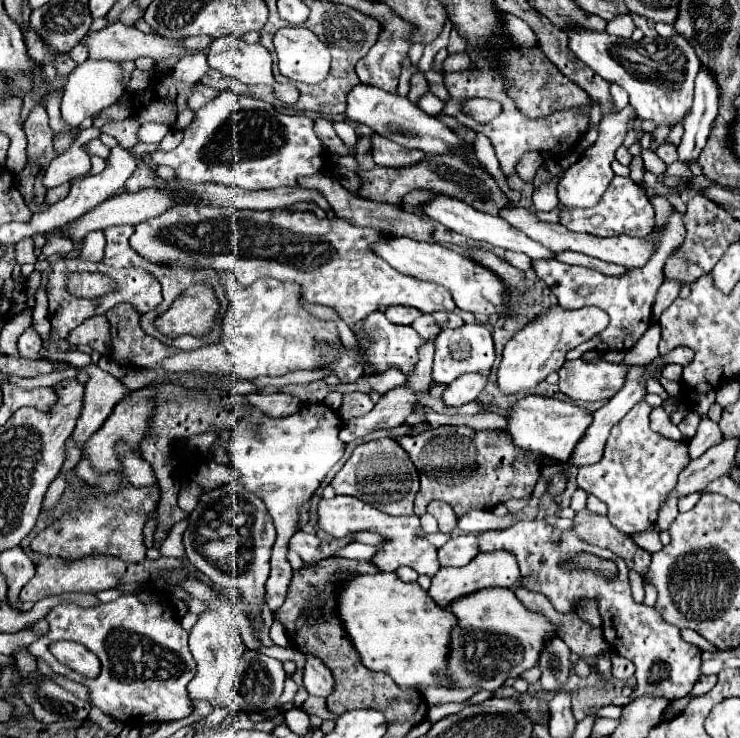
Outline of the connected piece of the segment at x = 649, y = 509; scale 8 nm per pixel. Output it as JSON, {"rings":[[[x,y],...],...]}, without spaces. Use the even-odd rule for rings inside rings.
{"rings":[[[641,402],[627,412],[611,430],[605,456],[597,464],[583,466],[577,472],[577,486],[605,502],[611,524],[629,536],[655,524],[659,506],[675,488],[679,472],[689,462],[687,446],[683,442],[665,440],[649,428],[649,412],[651,406],[647,402]]]}

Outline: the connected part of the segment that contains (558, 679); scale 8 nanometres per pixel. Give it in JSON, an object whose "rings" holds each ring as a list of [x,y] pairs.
{"rings":[[[553,638],[547,642],[545,650],[541,652],[539,666],[543,670],[541,684],[545,690],[559,690],[561,684],[567,682],[571,672],[571,650],[561,638]]]}

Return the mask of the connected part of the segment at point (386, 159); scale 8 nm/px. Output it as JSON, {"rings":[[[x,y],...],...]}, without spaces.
{"rings":[[[373,136],[373,160],[377,166],[387,168],[407,168],[413,164],[419,164],[423,160],[423,152],[403,148],[383,136]]]}

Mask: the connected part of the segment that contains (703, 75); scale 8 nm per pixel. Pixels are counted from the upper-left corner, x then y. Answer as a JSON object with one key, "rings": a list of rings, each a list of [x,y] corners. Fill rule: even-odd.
{"rings":[[[701,70],[695,80],[695,100],[689,116],[685,118],[685,134],[683,142],[677,148],[681,162],[697,160],[701,150],[705,148],[707,136],[711,132],[713,120],[717,116],[719,104],[719,88],[715,76],[709,70]]]}

